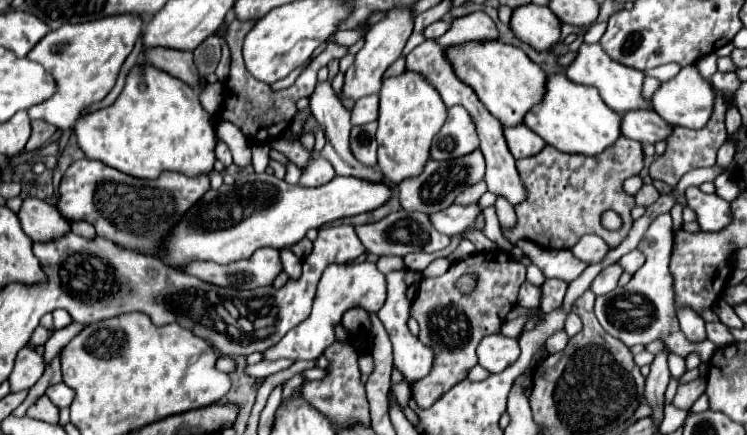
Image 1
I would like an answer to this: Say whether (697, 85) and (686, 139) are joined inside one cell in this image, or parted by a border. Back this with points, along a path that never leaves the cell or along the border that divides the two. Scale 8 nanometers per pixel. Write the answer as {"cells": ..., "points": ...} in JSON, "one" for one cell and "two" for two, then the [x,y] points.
{"cells":"two","points":[[673,126],[690,128],[691,130],[700,130],[707,126],[714,112],[715,102],[717,99],[716,91]]}

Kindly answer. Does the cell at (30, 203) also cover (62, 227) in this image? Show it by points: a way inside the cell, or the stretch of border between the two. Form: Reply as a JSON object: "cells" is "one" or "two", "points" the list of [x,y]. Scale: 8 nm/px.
{"cells":"one","points":[[41,208]]}

